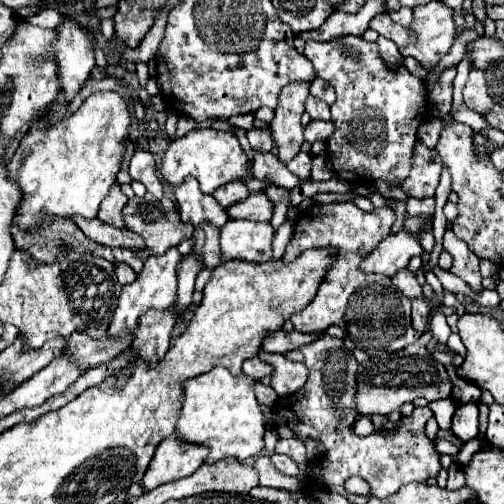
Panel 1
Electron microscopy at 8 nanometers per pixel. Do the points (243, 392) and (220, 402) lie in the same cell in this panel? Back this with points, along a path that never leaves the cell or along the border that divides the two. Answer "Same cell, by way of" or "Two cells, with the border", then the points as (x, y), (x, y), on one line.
Same cell, by way of (231, 391)

